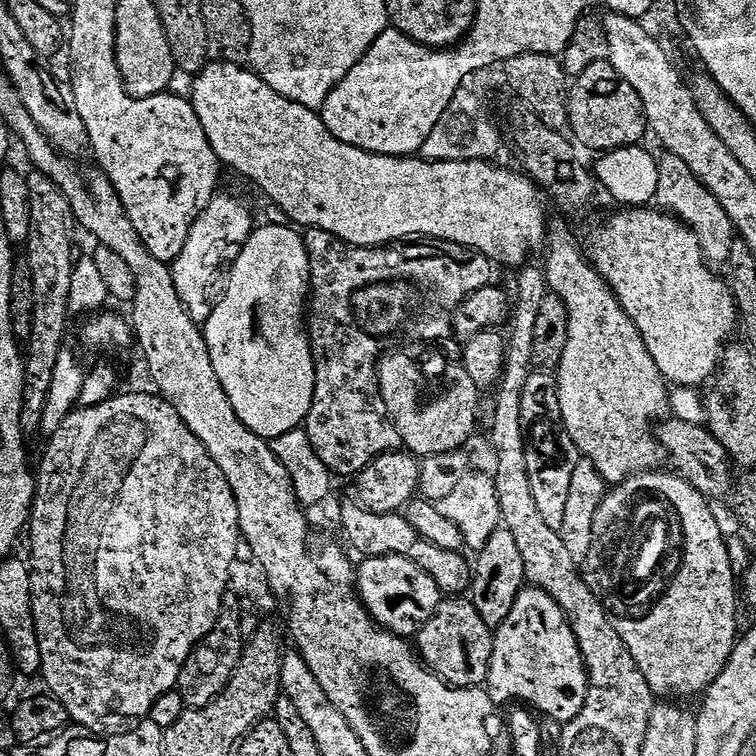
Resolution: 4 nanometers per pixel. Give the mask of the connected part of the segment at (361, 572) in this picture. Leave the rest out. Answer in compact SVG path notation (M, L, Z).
M374 556L363 561L364 565L358 568L358 591L368 609L369 614L376 619L381 628L388 629L395 636L405 638L415 637L434 618L434 614L442 603L442 589L434 578L422 570L414 562L401 556Z

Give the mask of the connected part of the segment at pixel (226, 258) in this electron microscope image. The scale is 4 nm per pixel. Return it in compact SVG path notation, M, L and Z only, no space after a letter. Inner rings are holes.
M213 195L212 199L201 208L200 215L196 217L186 238L182 254L178 254L178 258L170 264L178 294L193 318L207 317L210 311L208 295L211 294L220 271L222 276L225 269L235 262L254 231L252 212L248 209L247 202L239 200L236 196L220 195Z

